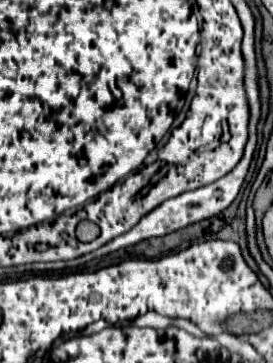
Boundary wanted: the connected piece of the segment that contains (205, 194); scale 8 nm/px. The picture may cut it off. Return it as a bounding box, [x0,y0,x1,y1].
[72,133,256,265]

